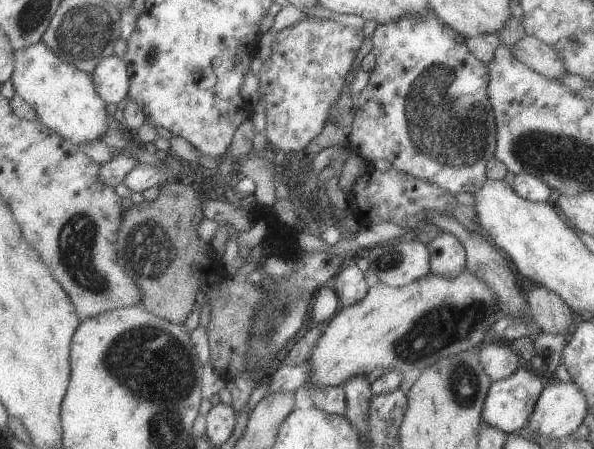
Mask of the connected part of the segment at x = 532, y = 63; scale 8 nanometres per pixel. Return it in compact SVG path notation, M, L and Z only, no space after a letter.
M533 35L523 36L510 49L519 62L549 79L560 79L567 75L565 64L559 58L557 50Z

